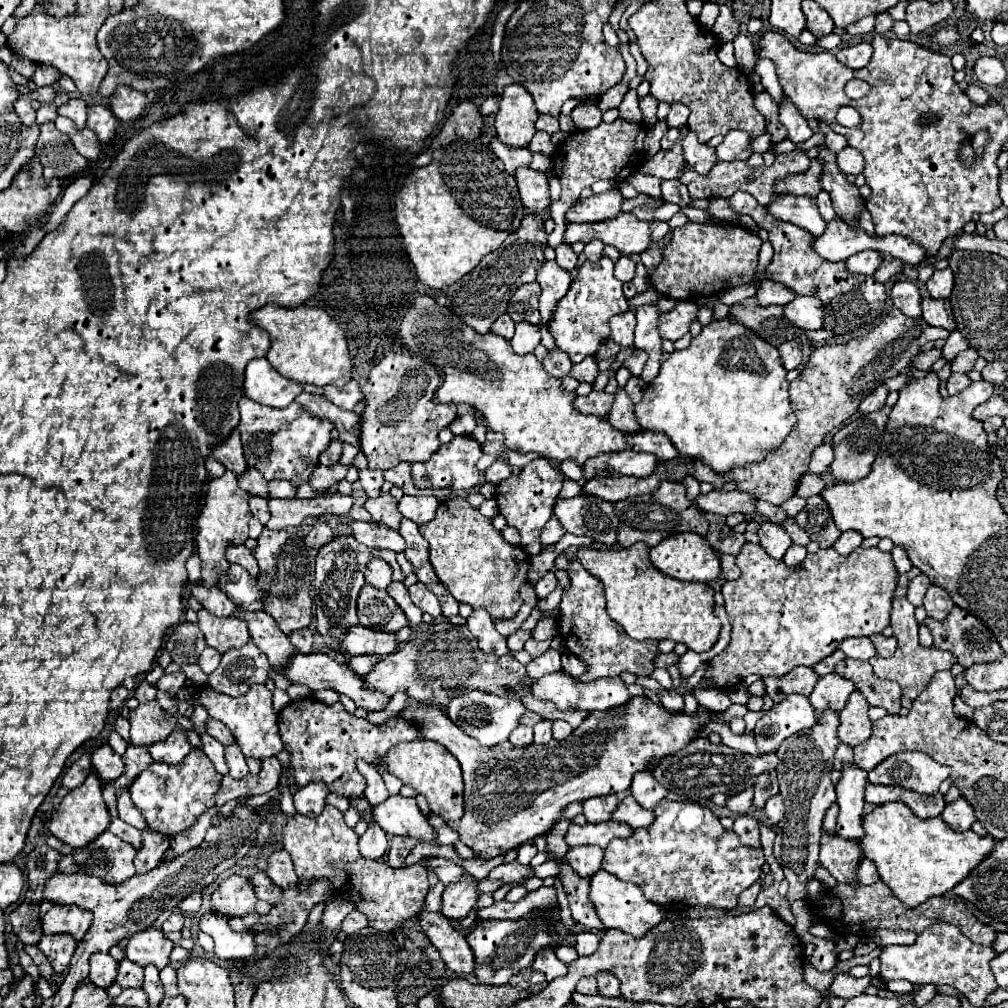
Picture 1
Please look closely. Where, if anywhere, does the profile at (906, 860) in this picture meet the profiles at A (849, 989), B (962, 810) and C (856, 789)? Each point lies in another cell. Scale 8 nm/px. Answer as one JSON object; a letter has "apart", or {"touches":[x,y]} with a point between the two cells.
{"A":"apart","B":{"touches":[951,827]},"C":{"touches":[862,827]}}

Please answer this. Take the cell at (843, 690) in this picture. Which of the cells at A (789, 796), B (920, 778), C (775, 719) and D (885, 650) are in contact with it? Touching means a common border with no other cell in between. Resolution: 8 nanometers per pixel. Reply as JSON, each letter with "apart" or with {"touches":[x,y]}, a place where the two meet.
{"A":{"touches":[826,710]},"B":"apart","C":{"touches":[812,707]},"D":"apart"}

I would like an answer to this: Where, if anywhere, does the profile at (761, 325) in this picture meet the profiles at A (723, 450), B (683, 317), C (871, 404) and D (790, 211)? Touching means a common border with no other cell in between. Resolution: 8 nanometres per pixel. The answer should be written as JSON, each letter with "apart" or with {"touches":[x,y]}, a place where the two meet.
{"A":{"touches":[753,331]},"B":"apart","C":"apart","D":"apart"}

